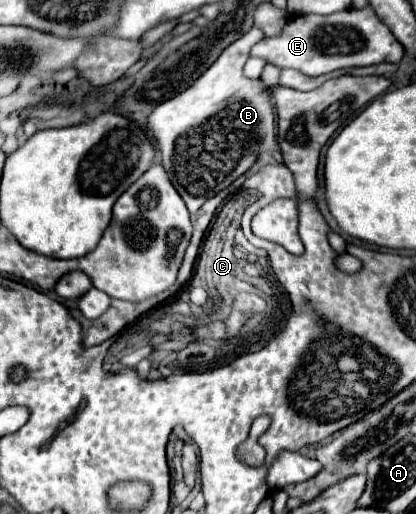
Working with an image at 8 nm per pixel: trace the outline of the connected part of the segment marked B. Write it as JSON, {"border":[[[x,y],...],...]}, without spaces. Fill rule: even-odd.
{"border":[[[254,26],[232,42],[188,90],[162,102],[148,116],[148,132],[158,144],[162,166],[170,174],[172,186],[186,202],[190,214],[242,176],[262,150],[272,150],[274,158],[280,156],[274,140],[274,112],[268,86],[264,86],[262,80],[248,80],[242,74],[250,48],[260,38],[264,38],[264,34]],[[184,134],[186,146],[182,144]],[[176,140],[178,160],[174,160]]]}

